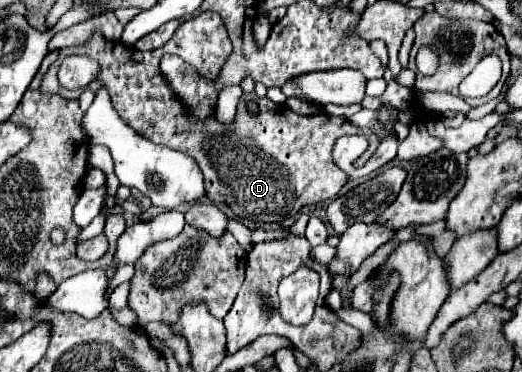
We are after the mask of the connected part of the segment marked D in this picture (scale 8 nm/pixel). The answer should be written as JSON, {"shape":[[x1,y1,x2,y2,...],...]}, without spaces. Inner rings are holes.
{"shape":[[93,33,91,39,79,47,79,51,101,63,101,77,93,85,89,85,89,89,93,93,97,93,97,89,105,87,109,91,113,107,117,109,121,119,131,129,135,129,141,137,193,157,197,161,197,165,203,169,209,201,211,203,225,203,235,213,237,219,249,219,249,221,257,221,257,223,259,221,261,223,277,223,277,221,281,223,285,219,297,217,299,209,303,205,321,203,321,201,335,197,341,191,343,183,347,181,347,175,331,159,333,145,341,135,359,133,369,139,369,149,363,153,363,157,359,161,354,163,356,167,363,166,377,149,377,137,369,129,361,129,361,127,351,125,345,117,333,117,327,113,301,117,301,115,293,113,287,105,275,105,267,97,257,99,253,93,241,95,235,121,229,125,219,123,215,117,209,117,201,123,189,121,189,109,177,99,177,95,173,93,173,89,169,87,167,79,163,77,163,73,159,69,159,51,145,51,145,53,139,51,139,57,137,57,135,49,123,45,121,41,119,41,119,45,115,41,107,41,101,33],[247,99,255,99,261,105,259,115,255,115,255,117,249,115,249,111,245,109]]}

